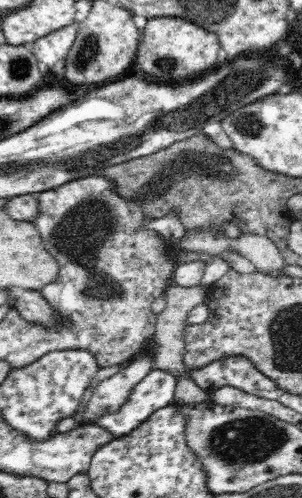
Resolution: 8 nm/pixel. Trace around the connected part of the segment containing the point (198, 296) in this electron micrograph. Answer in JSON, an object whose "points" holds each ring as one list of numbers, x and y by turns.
{"points":[[170,285,164,291,167,304,164,310,156,315,155,332,150,340,154,345,151,353,153,354,156,367,171,373,174,377,180,377,180,375,188,372,183,360,186,348,184,329,188,326,186,325,186,317,197,305,204,304,205,291,205,288,201,285,194,287]]}

